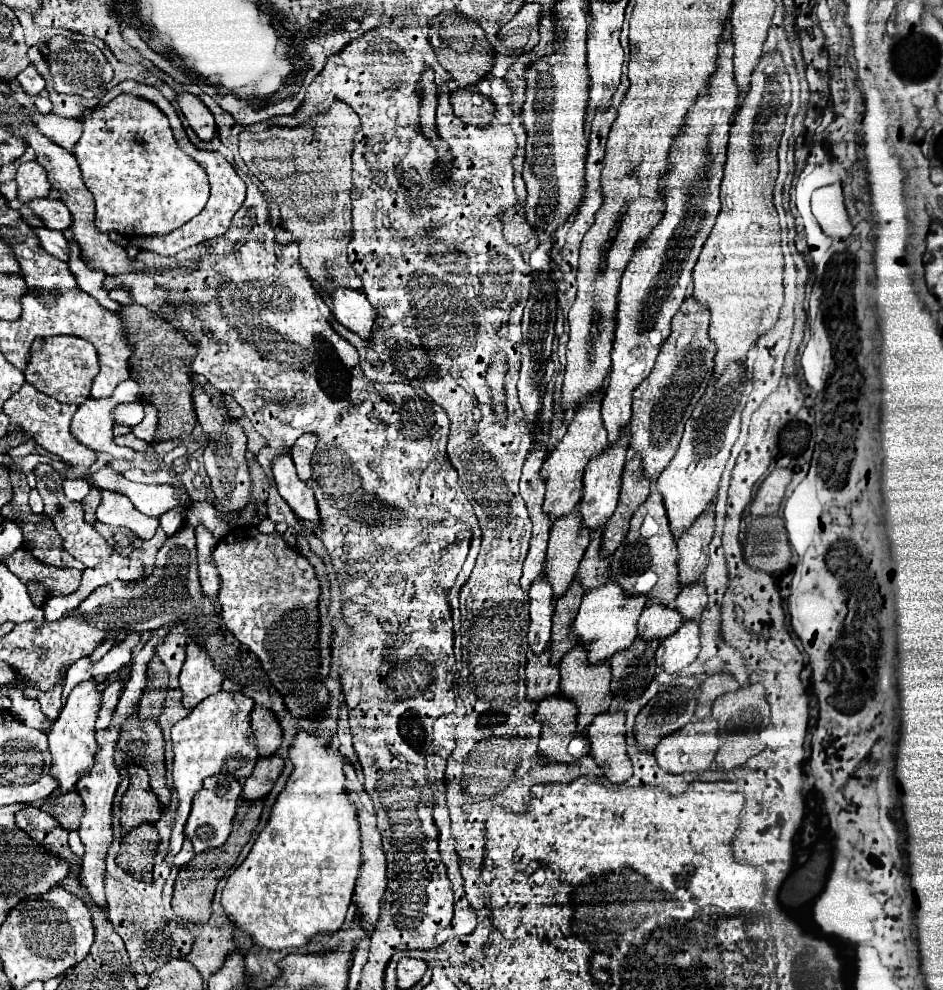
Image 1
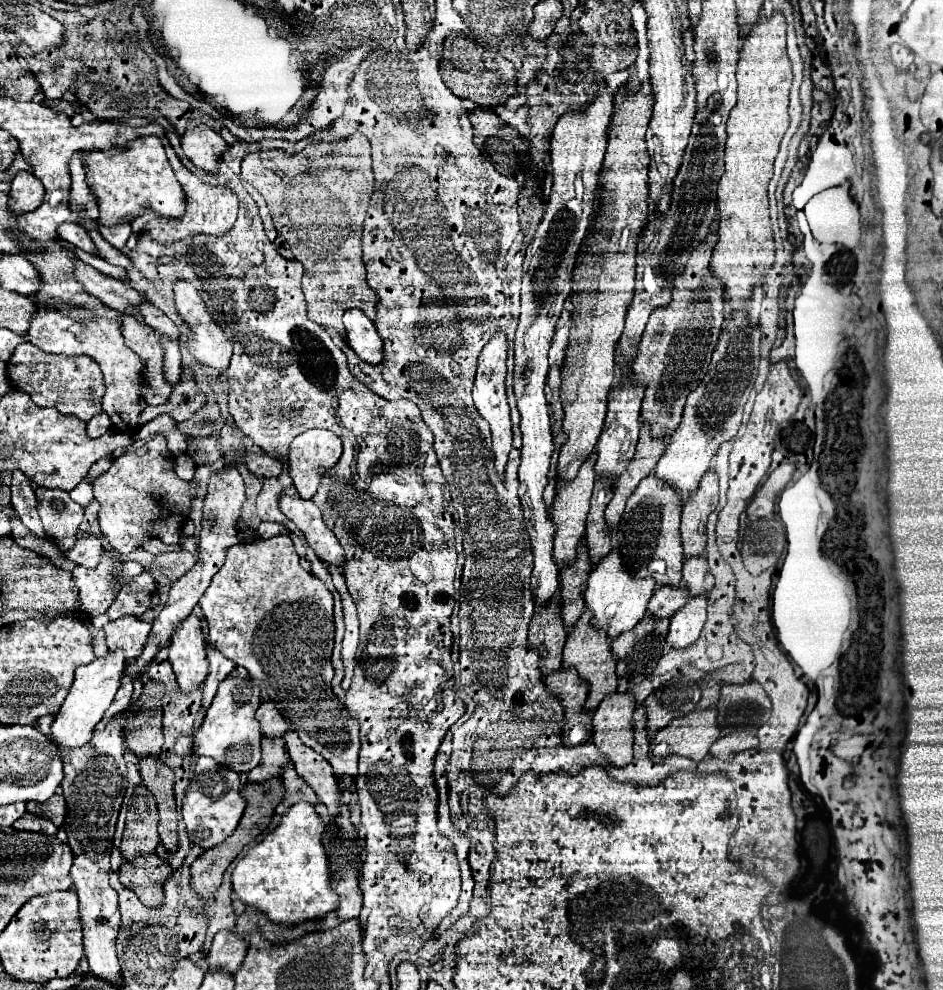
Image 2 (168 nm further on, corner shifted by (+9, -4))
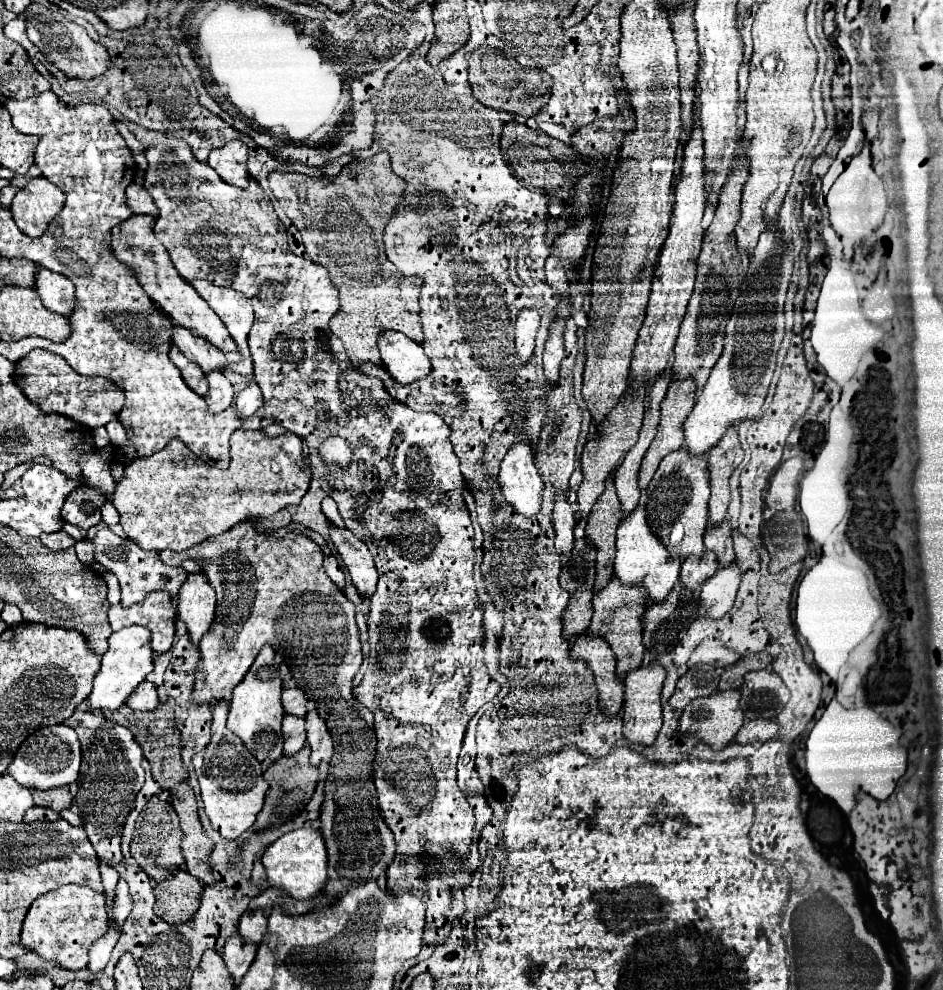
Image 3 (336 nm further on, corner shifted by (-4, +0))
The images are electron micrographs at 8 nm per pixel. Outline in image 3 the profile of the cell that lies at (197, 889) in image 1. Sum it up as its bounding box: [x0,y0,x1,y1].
[254,746,318,832]

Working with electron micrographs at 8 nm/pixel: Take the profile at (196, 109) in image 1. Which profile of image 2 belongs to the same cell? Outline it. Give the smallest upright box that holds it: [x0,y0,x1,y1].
[183,124,227,174]

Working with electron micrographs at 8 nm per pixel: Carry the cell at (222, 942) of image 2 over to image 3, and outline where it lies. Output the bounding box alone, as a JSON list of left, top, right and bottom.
[238,910,266,944]

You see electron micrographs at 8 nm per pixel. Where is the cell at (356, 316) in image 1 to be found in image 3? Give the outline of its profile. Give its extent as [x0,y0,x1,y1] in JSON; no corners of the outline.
[378,330,430,384]

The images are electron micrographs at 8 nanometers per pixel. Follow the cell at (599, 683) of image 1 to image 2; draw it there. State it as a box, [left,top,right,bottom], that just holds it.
[563,610,617,712]

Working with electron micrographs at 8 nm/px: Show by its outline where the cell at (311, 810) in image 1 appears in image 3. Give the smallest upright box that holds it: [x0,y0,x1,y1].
[262,828,328,900]

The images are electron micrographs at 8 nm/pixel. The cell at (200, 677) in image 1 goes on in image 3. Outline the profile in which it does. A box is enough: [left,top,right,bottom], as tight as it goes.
[178,574,216,642]

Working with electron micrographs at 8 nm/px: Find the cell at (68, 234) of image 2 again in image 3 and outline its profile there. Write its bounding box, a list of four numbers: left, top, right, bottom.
[110,214,236,352]

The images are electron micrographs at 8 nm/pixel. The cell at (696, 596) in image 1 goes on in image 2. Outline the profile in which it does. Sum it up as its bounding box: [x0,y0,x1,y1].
[681,556,713,596]

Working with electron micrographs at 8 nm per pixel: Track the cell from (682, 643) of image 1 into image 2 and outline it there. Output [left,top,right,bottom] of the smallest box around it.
[667,594,707,648]

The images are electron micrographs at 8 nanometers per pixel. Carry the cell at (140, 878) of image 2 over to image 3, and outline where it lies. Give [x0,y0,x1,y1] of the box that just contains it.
[154,870,204,924]

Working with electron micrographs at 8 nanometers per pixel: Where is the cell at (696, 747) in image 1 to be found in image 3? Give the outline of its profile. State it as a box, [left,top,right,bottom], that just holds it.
[680,692,744,752]

